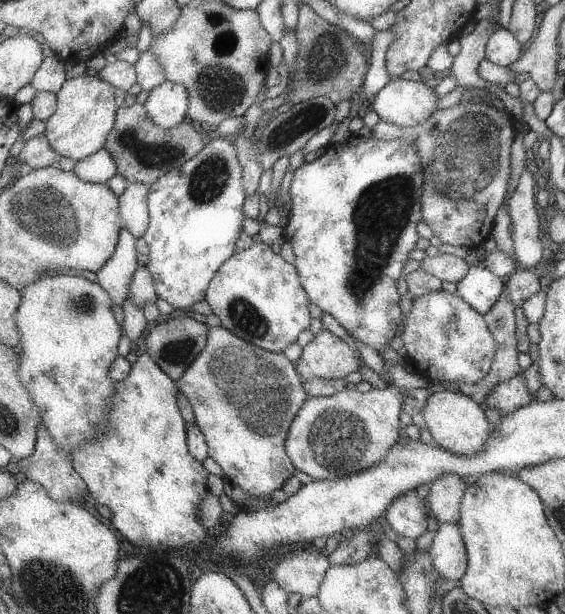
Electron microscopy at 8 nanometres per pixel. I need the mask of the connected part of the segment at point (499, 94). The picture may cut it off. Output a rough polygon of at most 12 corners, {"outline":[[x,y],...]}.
{"outline":[[493,18],[480,19],[451,62],[457,85],[493,94],[516,121],[523,103],[502,86],[483,81],[476,72],[484,45],[497,27]]}

